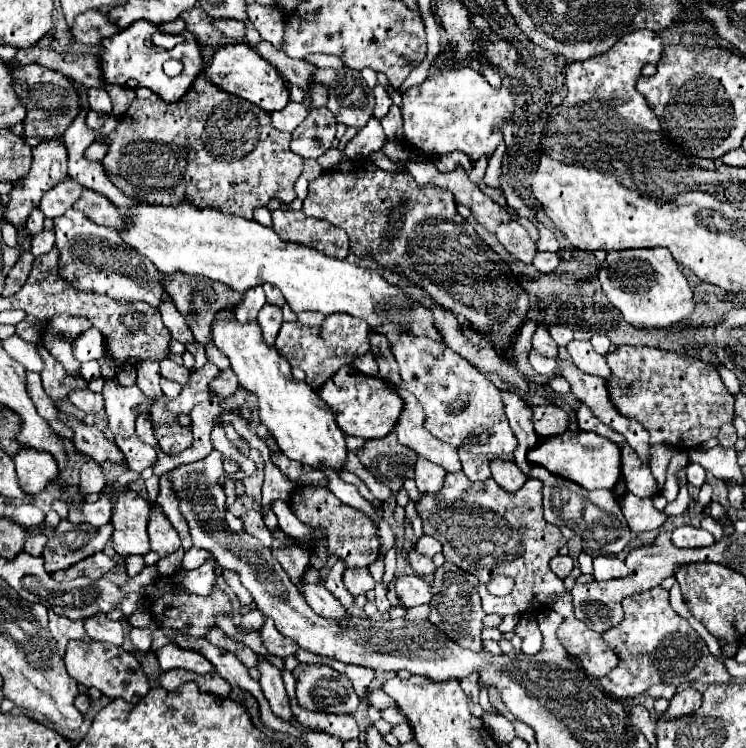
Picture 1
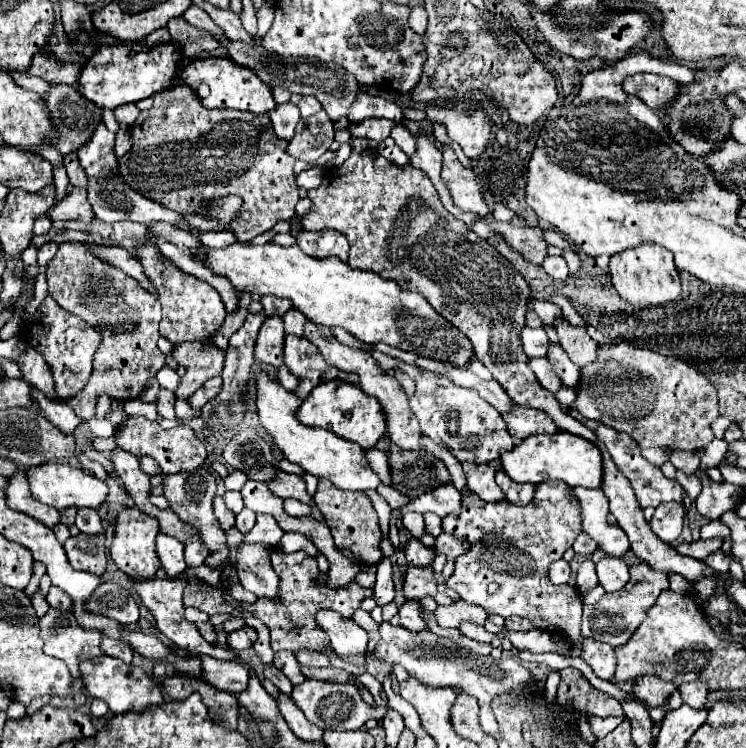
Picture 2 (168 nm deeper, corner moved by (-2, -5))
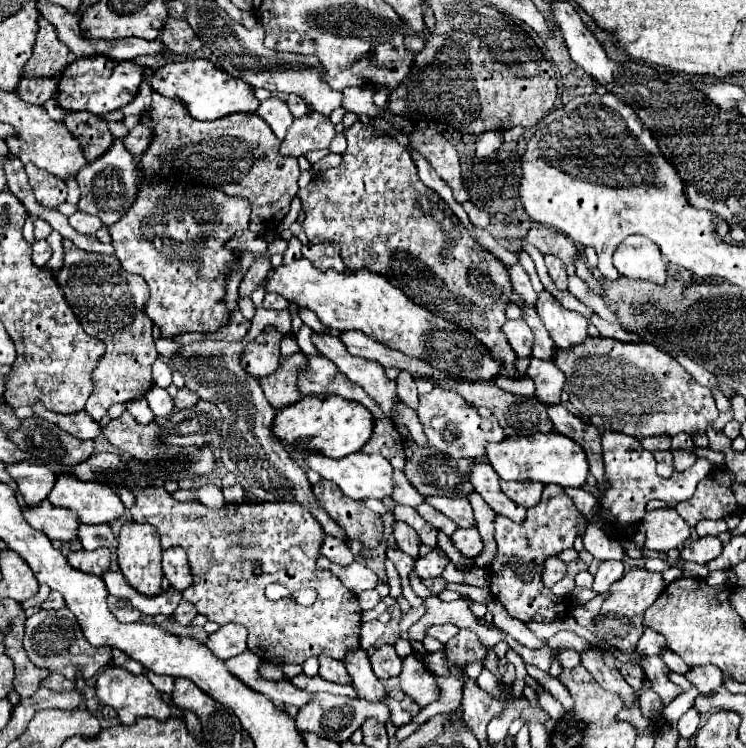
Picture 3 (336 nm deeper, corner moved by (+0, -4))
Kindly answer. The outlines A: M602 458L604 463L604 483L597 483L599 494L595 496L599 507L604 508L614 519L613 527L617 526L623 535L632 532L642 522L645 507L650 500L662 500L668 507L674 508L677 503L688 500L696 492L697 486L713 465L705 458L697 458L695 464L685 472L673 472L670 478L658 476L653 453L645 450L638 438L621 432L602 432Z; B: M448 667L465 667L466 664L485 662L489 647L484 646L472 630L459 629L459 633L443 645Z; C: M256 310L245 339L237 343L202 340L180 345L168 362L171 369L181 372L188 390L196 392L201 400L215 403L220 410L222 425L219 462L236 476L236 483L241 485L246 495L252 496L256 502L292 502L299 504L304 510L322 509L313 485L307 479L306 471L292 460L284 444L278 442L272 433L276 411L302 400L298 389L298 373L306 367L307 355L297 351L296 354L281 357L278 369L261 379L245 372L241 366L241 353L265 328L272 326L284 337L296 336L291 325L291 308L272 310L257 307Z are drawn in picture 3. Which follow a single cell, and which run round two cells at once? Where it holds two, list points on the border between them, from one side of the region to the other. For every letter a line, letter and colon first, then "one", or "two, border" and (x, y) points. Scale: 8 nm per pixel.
A: one
B: one
C: two, border (258, 379), (264, 398), (276, 410)

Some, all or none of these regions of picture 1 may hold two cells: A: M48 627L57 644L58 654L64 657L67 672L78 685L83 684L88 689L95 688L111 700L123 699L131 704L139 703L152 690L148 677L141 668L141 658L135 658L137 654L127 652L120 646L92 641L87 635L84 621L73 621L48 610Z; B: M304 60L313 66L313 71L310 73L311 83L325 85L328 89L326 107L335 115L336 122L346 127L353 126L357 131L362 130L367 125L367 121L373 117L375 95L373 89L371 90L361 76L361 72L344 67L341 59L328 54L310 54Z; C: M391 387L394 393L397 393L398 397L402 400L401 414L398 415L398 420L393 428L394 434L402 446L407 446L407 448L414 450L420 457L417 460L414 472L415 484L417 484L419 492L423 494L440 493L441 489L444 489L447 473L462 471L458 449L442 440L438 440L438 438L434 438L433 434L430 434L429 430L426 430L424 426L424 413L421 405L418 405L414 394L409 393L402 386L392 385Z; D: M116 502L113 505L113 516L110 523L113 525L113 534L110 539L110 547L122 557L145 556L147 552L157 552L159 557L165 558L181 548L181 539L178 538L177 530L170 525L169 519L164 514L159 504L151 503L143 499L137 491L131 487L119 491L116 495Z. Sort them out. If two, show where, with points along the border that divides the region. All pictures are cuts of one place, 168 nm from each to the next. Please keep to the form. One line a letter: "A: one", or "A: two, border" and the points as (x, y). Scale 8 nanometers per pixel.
A: two, border (91, 641), (88, 642), (81, 639), (70, 640), (66, 645), (64, 656)
B: two, border (313, 66), (335, 67), (337, 69), (344, 67)
C: two, border (420, 457), (441, 465), (448, 472)
D: two, border (151, 503), (147, 523), (147, 537), (149, 547), (152, 550)

